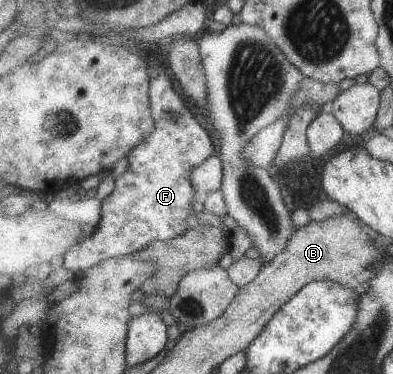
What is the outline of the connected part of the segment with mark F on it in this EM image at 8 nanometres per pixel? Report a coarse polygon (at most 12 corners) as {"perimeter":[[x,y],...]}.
{"perimeter":[[161,57],[154,127],[102,221],[64,256],[75,278],[194,224],[194,170],[216,154]]}

